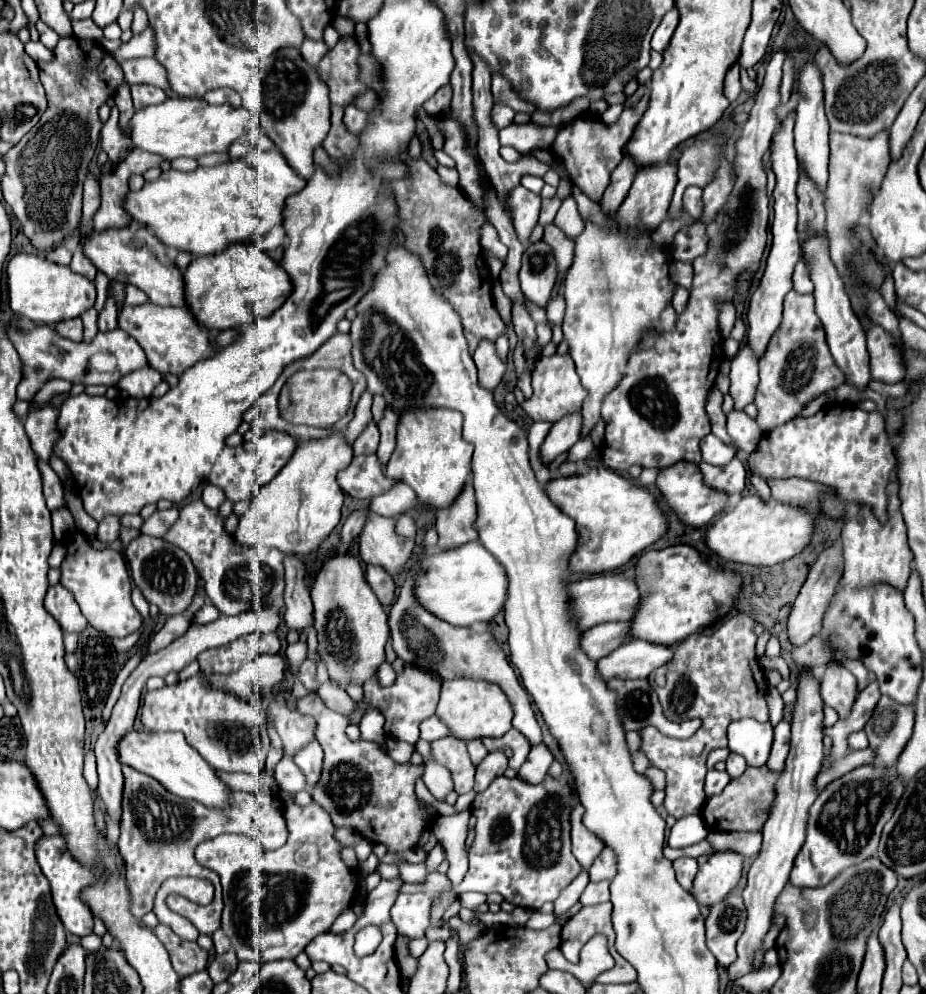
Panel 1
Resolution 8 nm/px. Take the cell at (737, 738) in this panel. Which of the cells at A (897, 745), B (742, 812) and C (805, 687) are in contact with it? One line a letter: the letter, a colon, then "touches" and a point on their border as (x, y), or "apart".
A: apart
B: touches (757, 766)
C: apart

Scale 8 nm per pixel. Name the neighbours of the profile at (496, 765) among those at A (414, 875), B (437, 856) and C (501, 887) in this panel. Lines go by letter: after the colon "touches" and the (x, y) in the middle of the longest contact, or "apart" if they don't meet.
A: apart
B: apart
C: touches (491, 782)

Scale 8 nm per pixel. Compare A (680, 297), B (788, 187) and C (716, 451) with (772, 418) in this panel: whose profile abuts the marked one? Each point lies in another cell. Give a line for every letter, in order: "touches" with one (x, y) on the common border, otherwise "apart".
A: apart
B: touches (779, 324)
C: apart

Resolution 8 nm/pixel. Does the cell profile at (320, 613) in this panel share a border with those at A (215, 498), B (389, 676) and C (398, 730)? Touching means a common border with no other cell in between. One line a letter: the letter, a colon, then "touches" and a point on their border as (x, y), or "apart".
A: apart
B: touches (380, 665)
C: touches (368, 677)

